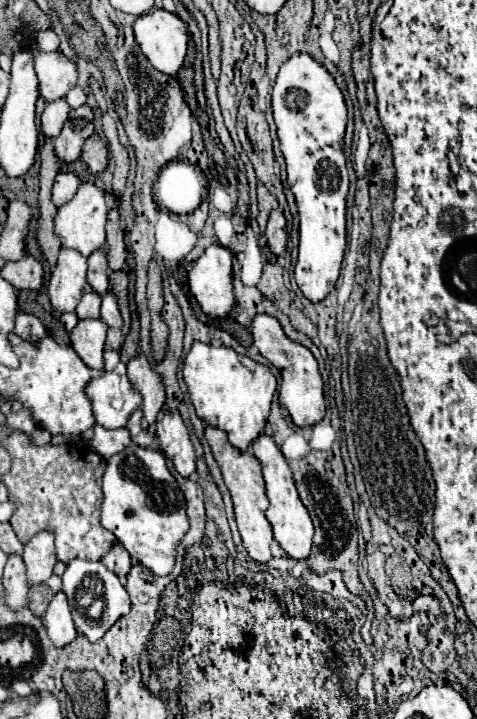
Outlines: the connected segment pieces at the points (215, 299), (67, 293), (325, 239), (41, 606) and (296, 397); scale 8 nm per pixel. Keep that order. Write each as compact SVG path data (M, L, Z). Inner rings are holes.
M213 244L189 270L189 290L211 318L227 316L235 308L233 258L229 248Z
M61 248L57 268L49 280L49 298L53 310L73 312L81 300L87 282L87 258L77 250Z
M307 52L293 54L279 70L273 86L273 118L281 140L281 152L287 162L287 182L299 208L299 260L295 282L311 302L321 302L339 278L345 254L347 188L349 174L343 154L343 136L347 126L345 96L333 76Z
M35 584L29 590L29 608L35 616L43 616L43 612L47 610L47 604L51 602L51 588L47 584Z
M259 314L253 320L253 340L259 352L281 372L281 390L279 402L289 410L293 424L299 428L311 428L325 416L325 398L323 398L323 378L319 372L319 364L309 348L293 342L281 328L279 320L269 314Z

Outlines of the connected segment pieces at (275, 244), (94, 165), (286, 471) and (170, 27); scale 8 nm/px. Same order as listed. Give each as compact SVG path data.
M275 208L267 222L267 246L271 250L271 260L281 256L287 246L287 220L281 208Z
M99 134L91 136L91 140L87 140L87 144L83 146L81 160L87 162L87 166L93 174L101 174L107 168L107 162L109 162L107 142Z
M261 434L253 444L255 456L261 460L263 464L263 476L265 476L265 484L267 484L267 498L271 502L269 510L265 512L271 526L273 526L273 536L275 540L281 544L281 548L297 560L303 560L309 556L311 552L311 540L313 540L313 522L311 516L307 512L307 508L303 506L303 502L299 500L297 488L295 488L295 480L293 480L293 472L281 452L281 448L275 444L273 436Z
M151 10L135 20L133 30L135 30L135 40L141 48L141 52L149 58L149 62L159 72L169 74L169 76L177 76L179 68L183 66L185 54L187 54L187 42L189 42L187 24L177 14L171 14L167 10Z

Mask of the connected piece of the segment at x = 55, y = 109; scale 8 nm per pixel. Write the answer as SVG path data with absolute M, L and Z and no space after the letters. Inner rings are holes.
M59 98L55 102L47 102L45 110L43 110L43 116L41 116L41 130L45 136L51 136L55 138L63 124L67 122L67 116L69 116L69 104L65 98Z

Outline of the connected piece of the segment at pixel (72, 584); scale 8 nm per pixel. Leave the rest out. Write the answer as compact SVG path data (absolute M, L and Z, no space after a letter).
M73 560L67 564L67 570L63 574L63 590L69 598L75 628L79 634L85 634L91 642L99 640L115 620L119 620L123 614L129 612L129 594L125 586L121 584L119 576L111 572L101 560L89 562L89 560Z

